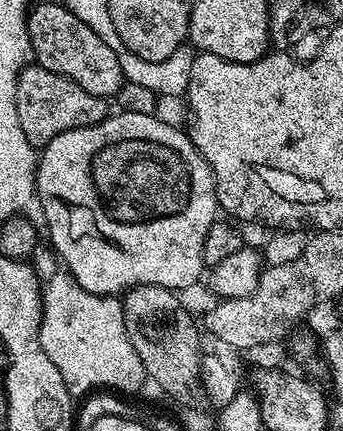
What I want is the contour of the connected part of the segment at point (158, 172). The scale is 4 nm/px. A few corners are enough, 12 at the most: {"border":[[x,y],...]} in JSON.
{"border":[[116,111],[62,131],[36,195],[86,291],[205,272],[212,169]]}

